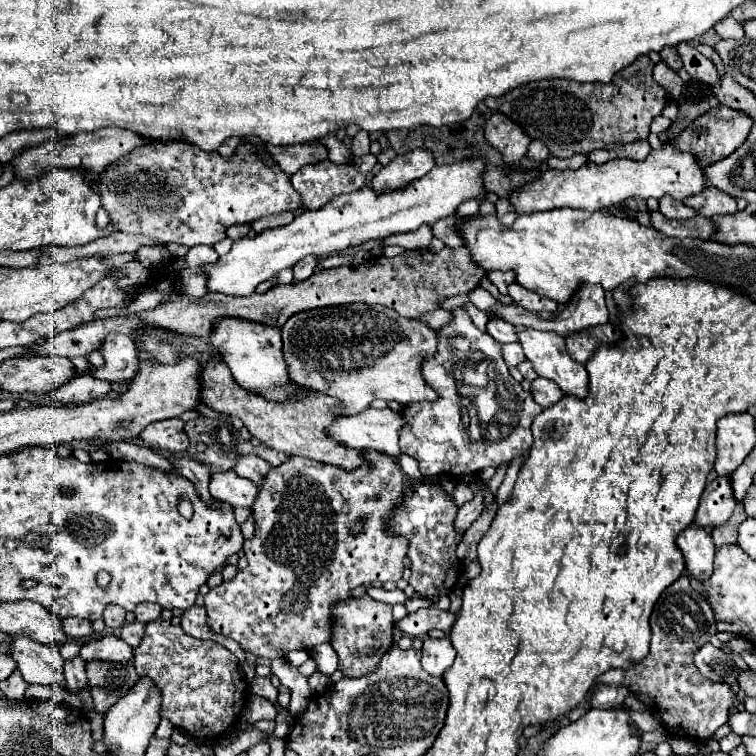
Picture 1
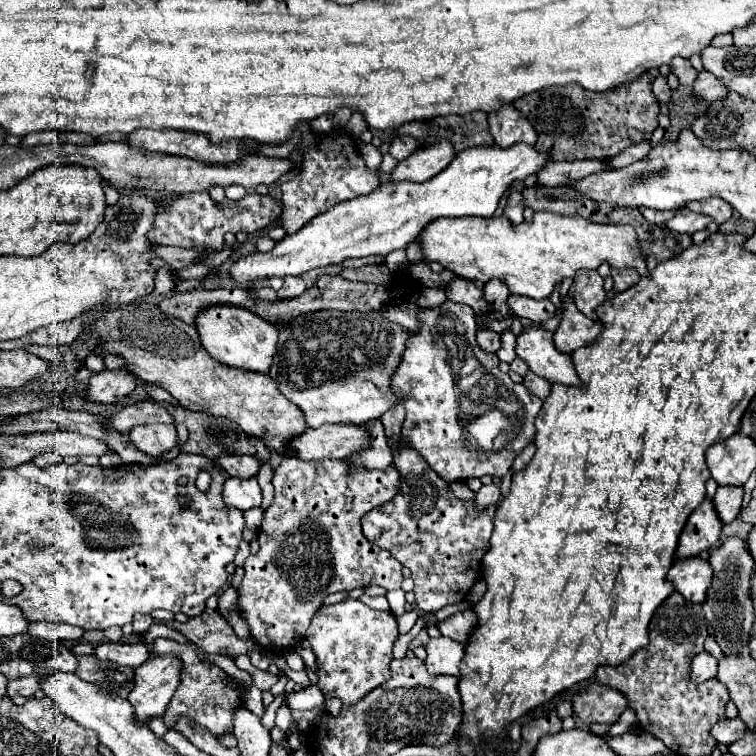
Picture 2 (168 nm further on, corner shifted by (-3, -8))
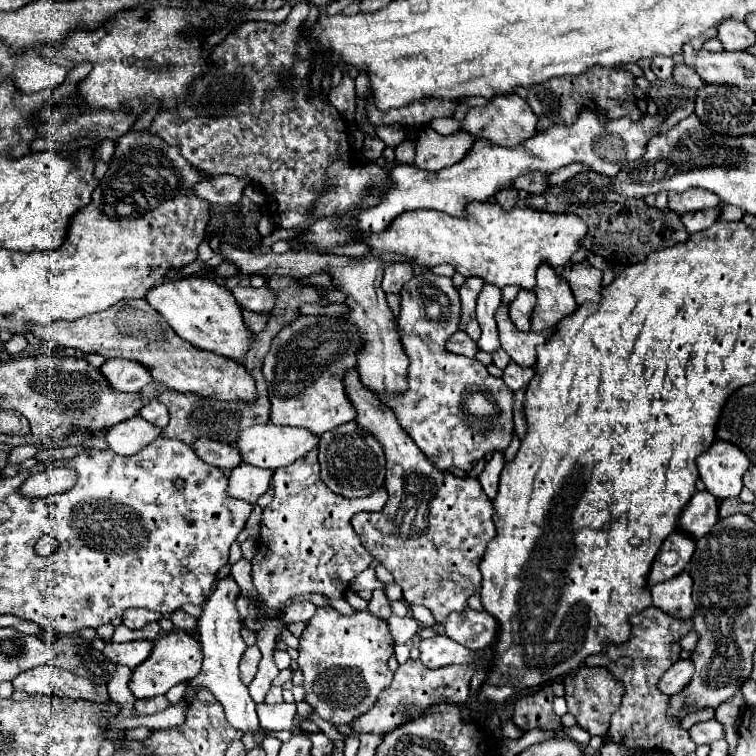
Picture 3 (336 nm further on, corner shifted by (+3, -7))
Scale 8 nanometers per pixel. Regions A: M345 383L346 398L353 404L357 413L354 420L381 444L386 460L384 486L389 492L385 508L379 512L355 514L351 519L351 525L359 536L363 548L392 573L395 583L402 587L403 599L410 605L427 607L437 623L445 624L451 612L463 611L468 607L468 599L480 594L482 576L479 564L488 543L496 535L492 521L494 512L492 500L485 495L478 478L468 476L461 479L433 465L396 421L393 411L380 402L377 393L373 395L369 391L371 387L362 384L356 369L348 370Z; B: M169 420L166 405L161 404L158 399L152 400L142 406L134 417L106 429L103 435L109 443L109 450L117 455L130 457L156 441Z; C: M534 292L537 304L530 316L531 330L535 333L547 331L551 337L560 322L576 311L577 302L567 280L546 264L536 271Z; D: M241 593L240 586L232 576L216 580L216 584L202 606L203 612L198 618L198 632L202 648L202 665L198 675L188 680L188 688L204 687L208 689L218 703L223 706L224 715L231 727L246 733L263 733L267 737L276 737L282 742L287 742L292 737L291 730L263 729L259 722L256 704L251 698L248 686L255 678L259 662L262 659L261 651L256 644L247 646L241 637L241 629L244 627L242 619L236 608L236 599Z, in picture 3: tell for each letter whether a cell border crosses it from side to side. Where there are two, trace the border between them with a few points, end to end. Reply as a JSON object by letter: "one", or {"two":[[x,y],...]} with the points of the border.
{"A":"one","B":{"two":[[138,413],[150,421],[162,428]]},"C":"one","D":{"two":[[247,646],[239,661],[240,679],[247,686]]}}

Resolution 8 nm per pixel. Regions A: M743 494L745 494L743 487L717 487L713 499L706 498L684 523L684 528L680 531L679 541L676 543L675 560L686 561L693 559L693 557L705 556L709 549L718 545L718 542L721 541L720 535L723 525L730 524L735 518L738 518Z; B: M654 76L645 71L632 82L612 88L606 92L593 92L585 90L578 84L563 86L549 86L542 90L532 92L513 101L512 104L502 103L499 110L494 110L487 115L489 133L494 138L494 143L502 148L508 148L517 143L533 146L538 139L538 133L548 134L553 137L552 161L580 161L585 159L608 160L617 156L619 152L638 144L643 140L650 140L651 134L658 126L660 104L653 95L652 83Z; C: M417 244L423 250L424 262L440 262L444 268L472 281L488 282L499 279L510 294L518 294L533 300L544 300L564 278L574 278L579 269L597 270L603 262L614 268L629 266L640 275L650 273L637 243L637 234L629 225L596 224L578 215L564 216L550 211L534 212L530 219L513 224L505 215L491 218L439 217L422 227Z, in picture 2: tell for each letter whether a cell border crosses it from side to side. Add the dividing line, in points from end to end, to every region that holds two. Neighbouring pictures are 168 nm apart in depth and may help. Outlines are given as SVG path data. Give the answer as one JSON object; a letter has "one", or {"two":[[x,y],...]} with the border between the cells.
{"A":{"two":[[712,499],[711,505],[715,516],[724,524]]},"B":{"two":[[511,104],[528,120],[537,133]]},"C":"one"}

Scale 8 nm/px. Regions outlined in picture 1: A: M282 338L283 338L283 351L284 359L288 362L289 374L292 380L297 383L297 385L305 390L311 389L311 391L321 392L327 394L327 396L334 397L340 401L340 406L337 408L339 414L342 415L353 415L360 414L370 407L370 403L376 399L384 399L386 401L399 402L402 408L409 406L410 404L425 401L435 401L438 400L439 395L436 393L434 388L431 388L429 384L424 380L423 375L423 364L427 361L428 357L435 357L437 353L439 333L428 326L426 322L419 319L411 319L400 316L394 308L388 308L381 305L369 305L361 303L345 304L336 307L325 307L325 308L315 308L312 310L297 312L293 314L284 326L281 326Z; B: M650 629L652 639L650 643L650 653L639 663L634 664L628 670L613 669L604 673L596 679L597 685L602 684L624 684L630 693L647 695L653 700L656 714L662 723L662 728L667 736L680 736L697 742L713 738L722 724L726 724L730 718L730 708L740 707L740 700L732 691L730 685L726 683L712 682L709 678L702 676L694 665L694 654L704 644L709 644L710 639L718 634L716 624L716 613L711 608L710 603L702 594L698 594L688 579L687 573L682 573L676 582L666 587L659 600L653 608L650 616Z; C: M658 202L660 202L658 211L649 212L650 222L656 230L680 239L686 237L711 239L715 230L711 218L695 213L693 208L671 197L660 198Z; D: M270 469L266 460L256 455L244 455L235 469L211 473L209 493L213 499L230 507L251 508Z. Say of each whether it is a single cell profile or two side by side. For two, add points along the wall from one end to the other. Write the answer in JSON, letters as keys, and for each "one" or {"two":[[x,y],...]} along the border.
{"A":"one","B":"one","C":{"two":[[658,211],[665,217],[676,219],[688,219],[695,214]]},"D":{"two":[[235,469],[239,475],[248,478],[258,488]]}}

